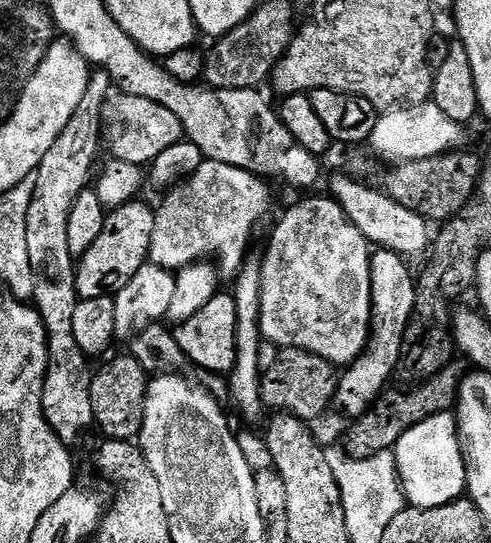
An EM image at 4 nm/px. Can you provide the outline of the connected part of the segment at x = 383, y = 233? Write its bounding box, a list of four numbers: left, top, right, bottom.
[331,175,430,259]

